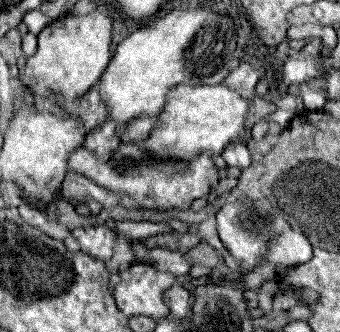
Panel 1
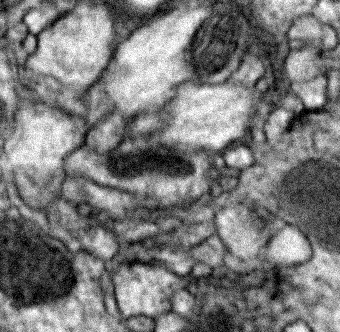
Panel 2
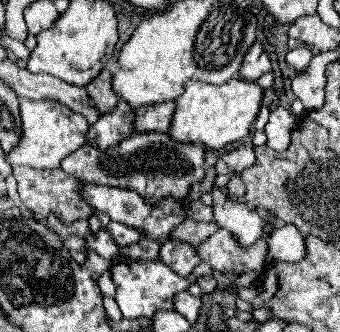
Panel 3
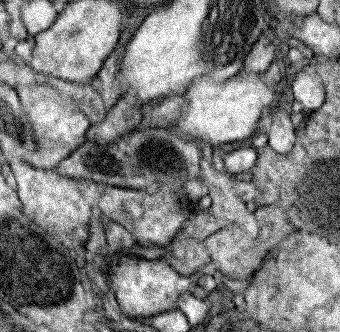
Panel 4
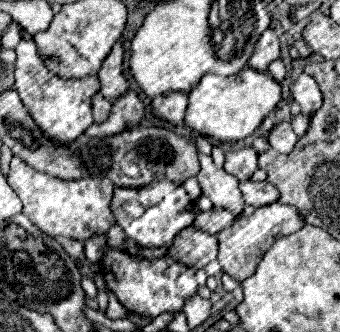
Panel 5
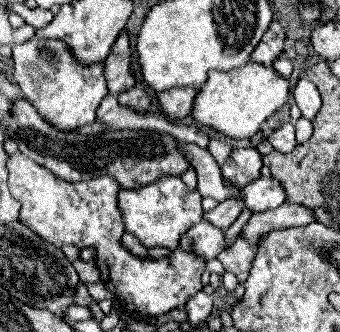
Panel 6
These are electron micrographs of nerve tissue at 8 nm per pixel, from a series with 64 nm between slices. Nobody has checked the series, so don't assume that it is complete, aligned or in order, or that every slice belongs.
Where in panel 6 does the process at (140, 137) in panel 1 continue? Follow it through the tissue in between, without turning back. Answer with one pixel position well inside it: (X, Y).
(177, 103)

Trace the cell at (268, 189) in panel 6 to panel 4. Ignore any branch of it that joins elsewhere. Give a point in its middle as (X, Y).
(247, 192)

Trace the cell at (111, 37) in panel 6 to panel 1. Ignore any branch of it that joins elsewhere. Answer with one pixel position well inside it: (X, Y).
(73, 51)

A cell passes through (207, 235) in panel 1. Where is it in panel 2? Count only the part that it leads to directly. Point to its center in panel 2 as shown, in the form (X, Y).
(291, 247)

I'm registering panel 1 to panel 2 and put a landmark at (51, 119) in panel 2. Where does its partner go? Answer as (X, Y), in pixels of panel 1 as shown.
(51, 119)

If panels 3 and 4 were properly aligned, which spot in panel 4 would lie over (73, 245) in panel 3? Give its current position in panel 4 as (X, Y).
(73, 245)

